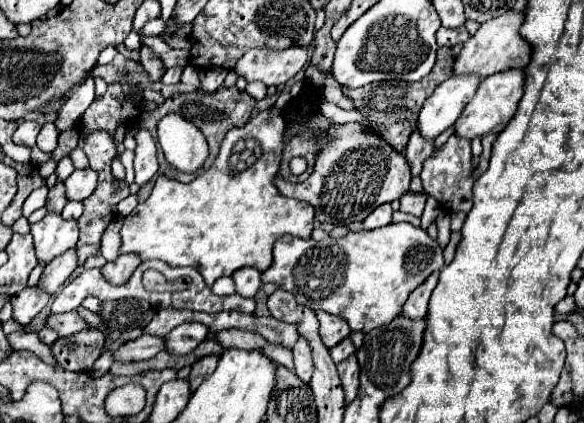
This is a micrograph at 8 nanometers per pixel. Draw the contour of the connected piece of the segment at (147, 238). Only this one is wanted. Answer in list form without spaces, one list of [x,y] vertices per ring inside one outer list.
[[[272,106],[246,126],[232,128],[214,164],[192,182],[182,184],[160,176],[150,198],[124,218],[120,254],[138,254],[142,262],[160,258],[170,266],[198,268],[204,282],[212,286],[220,276],[232,276],[244,266],[254,266],[260,272],[268,270],[272,246],[282,234],[310,238],[314,208],[284,198],[274,186],[284,150],[284,128],[282,110]]]

